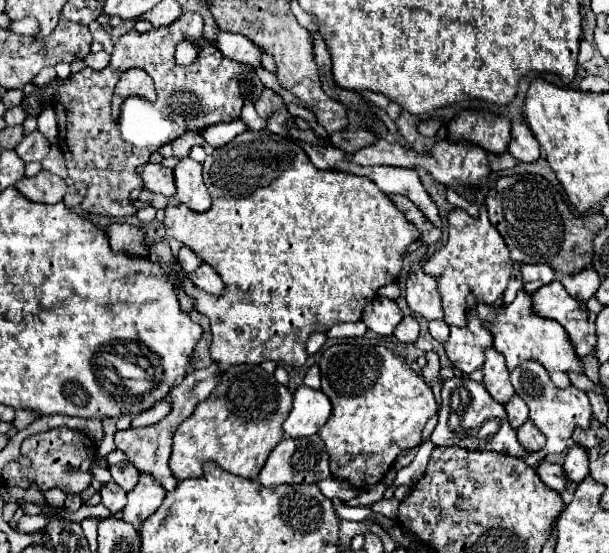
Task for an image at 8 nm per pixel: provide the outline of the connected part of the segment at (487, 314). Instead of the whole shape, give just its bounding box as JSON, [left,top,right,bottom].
[477,290,585,388]

